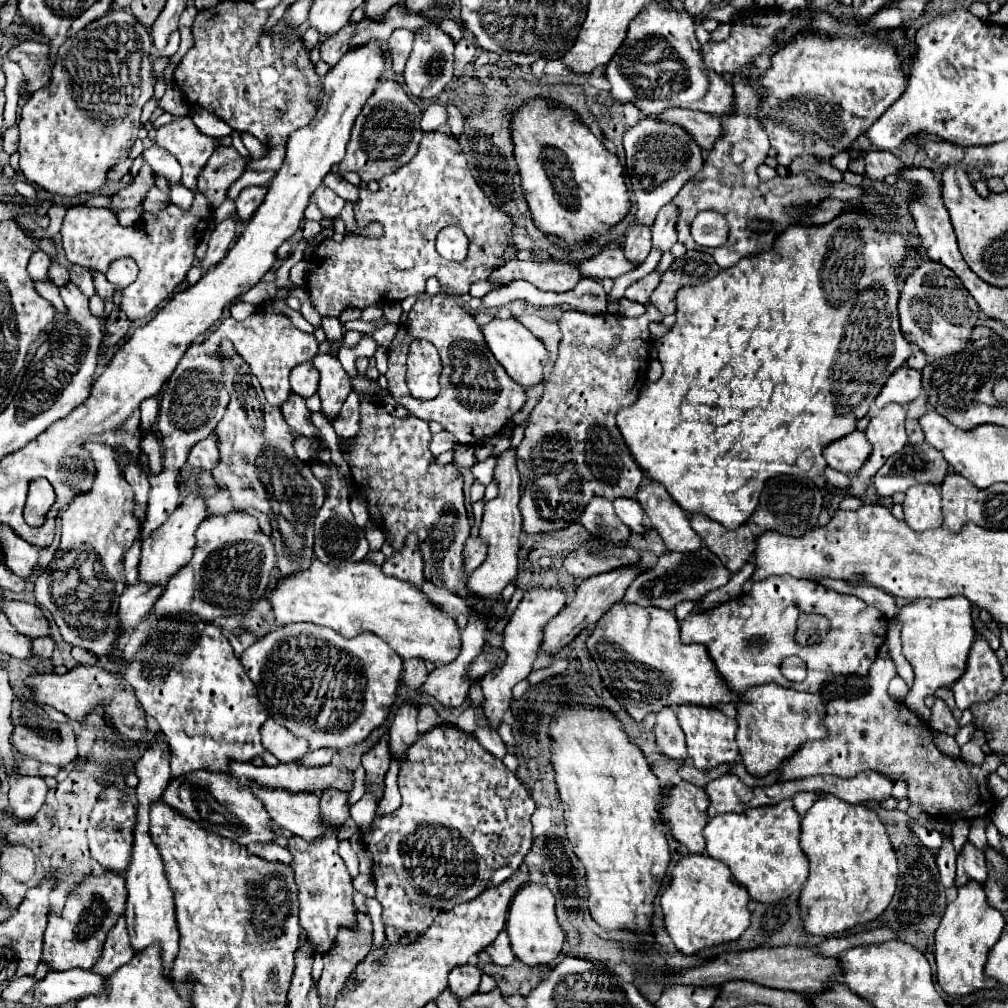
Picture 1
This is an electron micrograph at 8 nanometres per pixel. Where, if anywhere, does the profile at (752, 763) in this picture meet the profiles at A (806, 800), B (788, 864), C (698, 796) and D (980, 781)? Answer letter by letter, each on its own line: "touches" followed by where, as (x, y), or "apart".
A: apart
B: apart
C: apart
D: touches (811, 740)

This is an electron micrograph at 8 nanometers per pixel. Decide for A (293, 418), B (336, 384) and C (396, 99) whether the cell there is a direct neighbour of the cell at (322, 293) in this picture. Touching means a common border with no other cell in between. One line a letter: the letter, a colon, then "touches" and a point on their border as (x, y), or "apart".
A: apart
B: apart
C: touches (407, 161)

